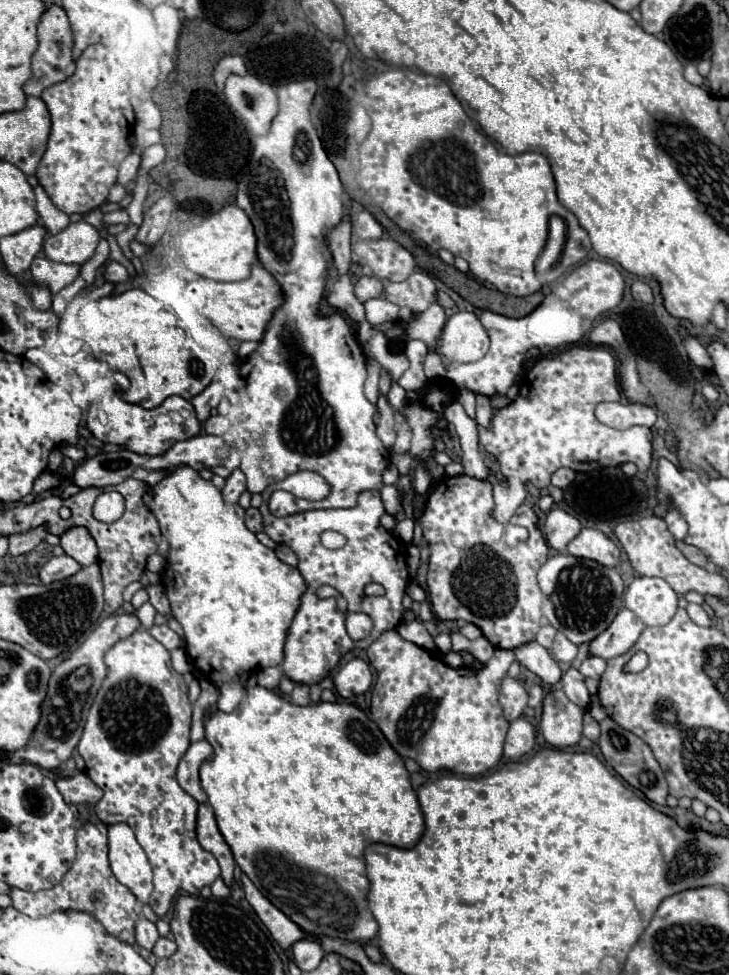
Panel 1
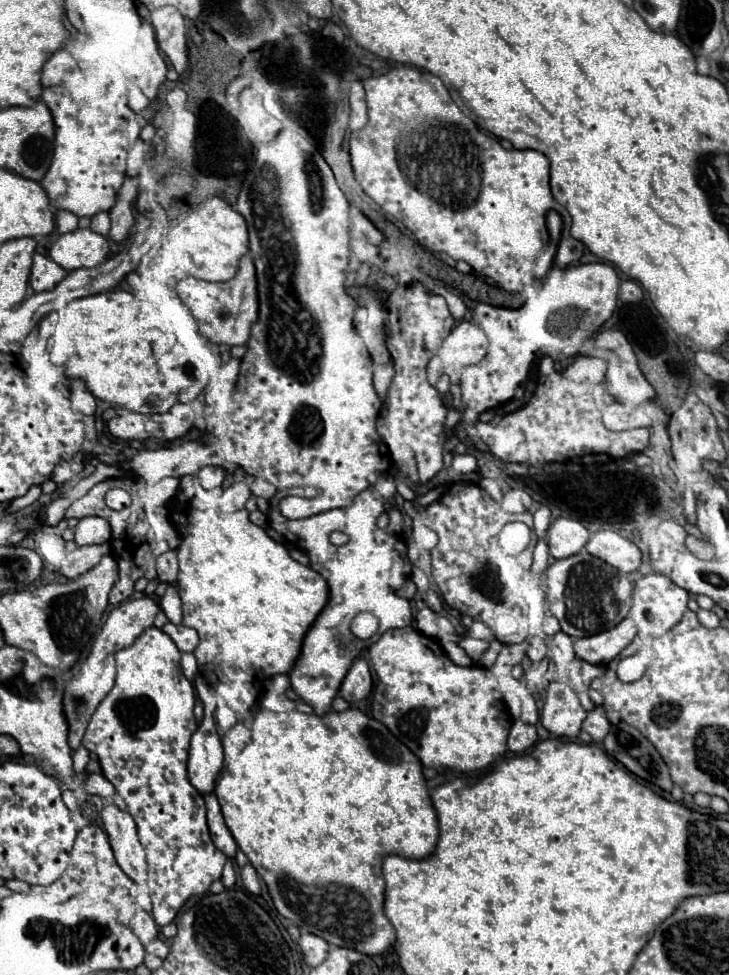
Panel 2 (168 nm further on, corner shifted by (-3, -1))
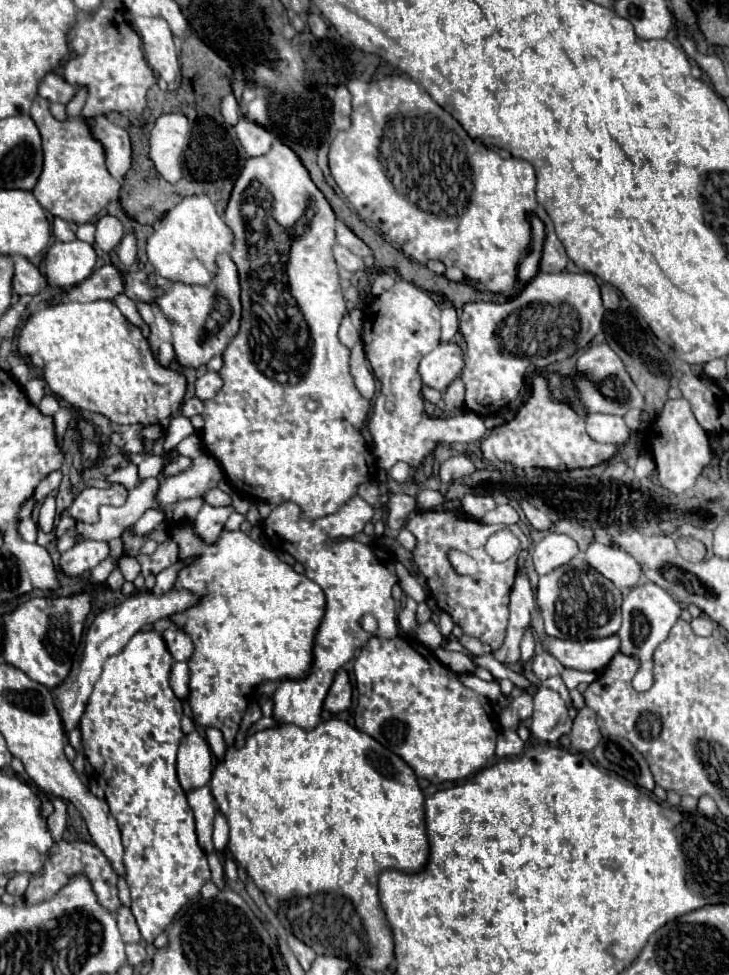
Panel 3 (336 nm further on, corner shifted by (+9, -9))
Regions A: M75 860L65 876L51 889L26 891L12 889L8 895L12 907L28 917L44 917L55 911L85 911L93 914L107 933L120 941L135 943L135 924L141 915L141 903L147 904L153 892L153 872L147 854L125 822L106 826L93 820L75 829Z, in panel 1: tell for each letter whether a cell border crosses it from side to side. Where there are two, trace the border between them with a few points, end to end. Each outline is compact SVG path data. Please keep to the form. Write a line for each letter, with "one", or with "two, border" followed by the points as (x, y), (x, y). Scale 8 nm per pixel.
A: two, border (107, 826), (107, 858), (109, 866), (114, 876), (140, 903)

